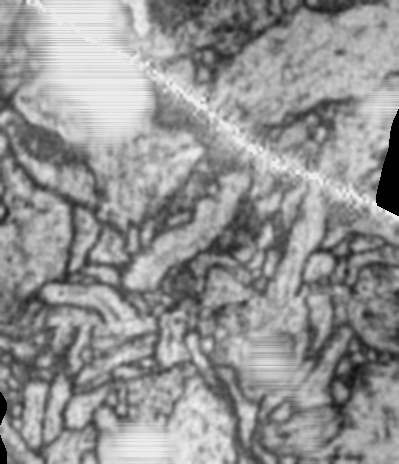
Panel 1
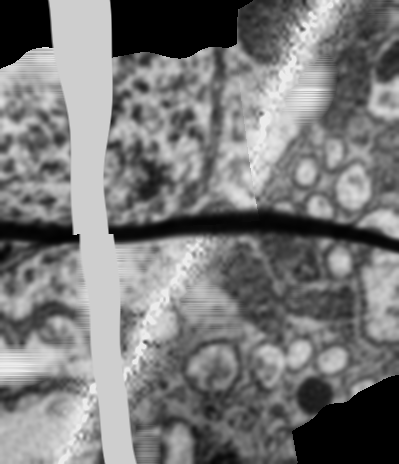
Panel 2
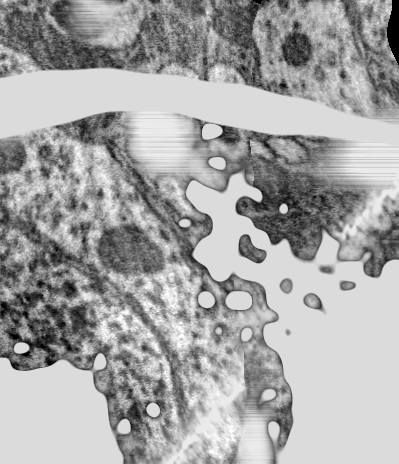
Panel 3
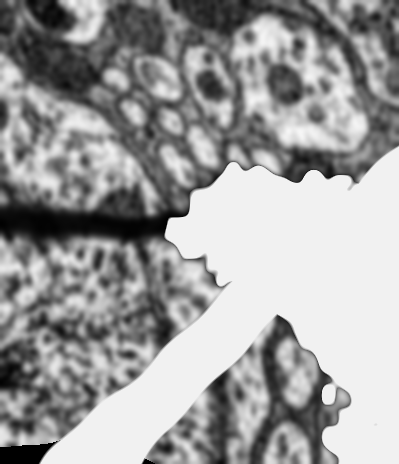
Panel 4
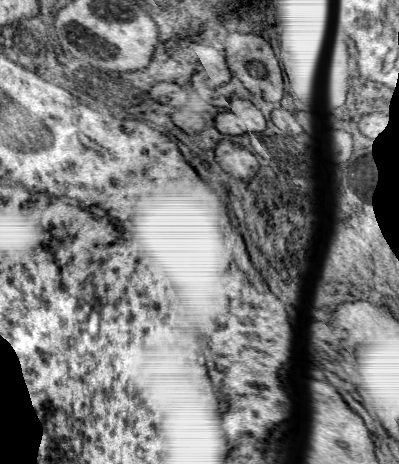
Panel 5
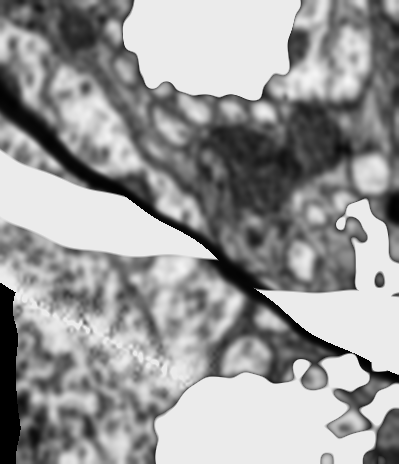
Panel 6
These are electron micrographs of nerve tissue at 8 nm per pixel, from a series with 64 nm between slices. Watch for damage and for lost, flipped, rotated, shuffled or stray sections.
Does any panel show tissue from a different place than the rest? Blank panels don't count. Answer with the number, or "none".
1

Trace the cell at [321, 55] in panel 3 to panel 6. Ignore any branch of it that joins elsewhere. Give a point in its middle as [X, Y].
[302, 37]

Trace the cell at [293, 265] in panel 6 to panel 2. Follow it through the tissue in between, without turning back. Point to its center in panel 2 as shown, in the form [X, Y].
[212, 371]

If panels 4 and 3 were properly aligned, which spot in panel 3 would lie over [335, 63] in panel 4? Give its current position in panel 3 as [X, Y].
[337, 15]

